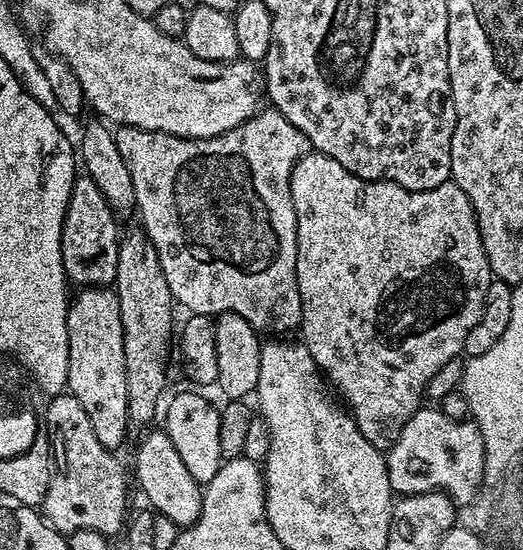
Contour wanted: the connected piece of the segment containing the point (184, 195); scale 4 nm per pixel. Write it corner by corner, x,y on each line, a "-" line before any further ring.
262,108
247,122
242,122
228,132
217,134
215,138
181,138
175,134
141,130
135,126
118,126
113,133
120,155
124,158
128,171
131,172
132,185
135,189
136,214
142,217
141,229
145,231
150,242
155,246
160,268
163,269
164,278
168,282
175,303
181,308
183,306
190,314
208,314
211,316
238,314
244,320
248,320
252,329
259,332
265,332
265,330
297,331
302,325
302,301
296,280
298,221
296,220
296,208
292,204
290,177
294,171
294,166
312,150
304,132
297,130
278,110

